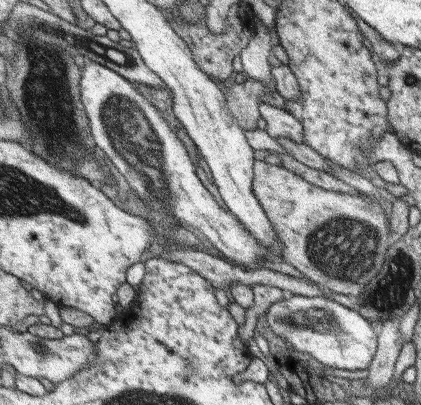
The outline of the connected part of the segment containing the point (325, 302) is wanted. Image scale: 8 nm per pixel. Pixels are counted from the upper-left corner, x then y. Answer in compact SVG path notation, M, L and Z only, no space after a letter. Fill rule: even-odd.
M292 295L274 302L265 312L274 336L289 342L293 350L307 353L321 364L341 370L366 369L376 350L376 329L353 311L327 297Z

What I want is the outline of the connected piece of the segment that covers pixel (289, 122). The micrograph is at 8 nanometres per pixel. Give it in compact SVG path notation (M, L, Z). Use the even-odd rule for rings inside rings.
M259 104L258 114L265 121L264 132L273 139L288 139L295 143L304 143L302 124L289 110L274 108L269 104Z

